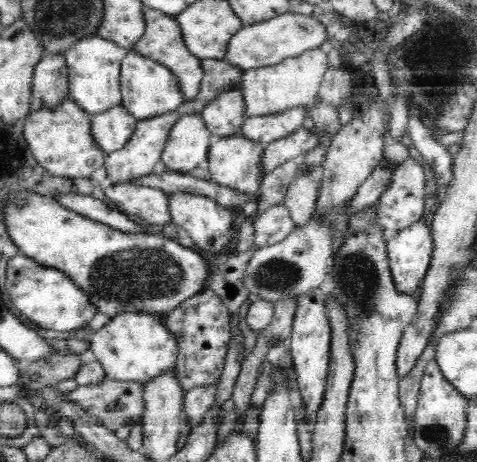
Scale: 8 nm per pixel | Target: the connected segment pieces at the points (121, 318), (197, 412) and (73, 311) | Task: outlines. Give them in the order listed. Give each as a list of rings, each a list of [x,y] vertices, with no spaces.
[[[136,312],[118,313],[116,317],[113,317],[109,323],[94,333],[90,349],[97,361],[103,366],[107,378],[120,381],[138,381],[143,385],[146,380],[152,380],[154,376],[160,376],[162,372],[168,372],[169,369],[175,370],[179,352],[176,337],[166,328],[166,325],[150,313]]]
[[[216,384],[212,386],[196,386],[185,392],[183,396],[183,412],[186,416],[186,426],[196,428],[204,420],[204,414],[215,402]]]
[[[19,252],[8,261],[5,288],[21,317],[42,328],[74,332],[88,325],[98,312],[88,295],[61,270],[41,265],[24,253]]]

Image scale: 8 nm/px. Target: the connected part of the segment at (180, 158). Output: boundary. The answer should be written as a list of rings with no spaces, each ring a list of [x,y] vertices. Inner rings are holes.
[[[200,114],[179,115],[164,146],[161,161],[166,165],[166,170],[188,173],[207,159],[213,139],[213,132],[205,125]]]

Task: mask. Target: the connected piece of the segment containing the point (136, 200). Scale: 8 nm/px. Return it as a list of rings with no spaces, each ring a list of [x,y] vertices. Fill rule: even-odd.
[[[131,183],[104,188],[104,195],[120,213],[143,218],[151,224],[167,226],[171,222],[171,198],[158,188]]]

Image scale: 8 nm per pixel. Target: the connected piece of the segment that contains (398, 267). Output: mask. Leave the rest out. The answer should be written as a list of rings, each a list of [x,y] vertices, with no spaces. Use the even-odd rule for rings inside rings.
[[[415,222],[387,242],[389,267],[400,294],[414,294],[431,266],[434,240],[428,228],[422,222]]]

